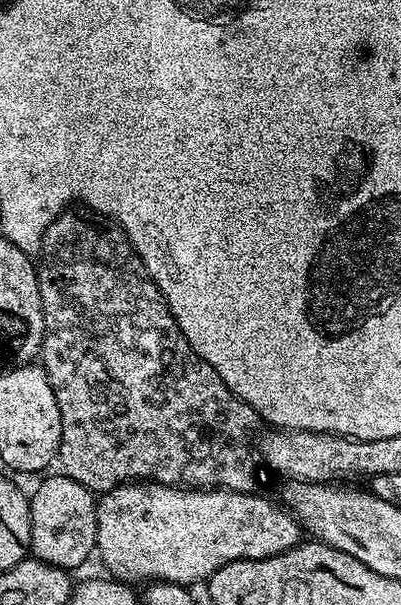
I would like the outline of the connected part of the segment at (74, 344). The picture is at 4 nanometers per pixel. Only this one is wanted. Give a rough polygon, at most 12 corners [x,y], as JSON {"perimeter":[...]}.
{"perimeter":[[120,223],[41,238],[60,470],[253,493],[255,408]]}

